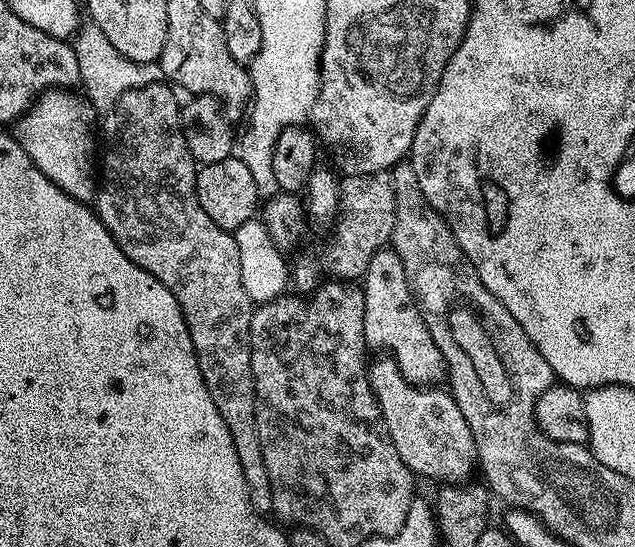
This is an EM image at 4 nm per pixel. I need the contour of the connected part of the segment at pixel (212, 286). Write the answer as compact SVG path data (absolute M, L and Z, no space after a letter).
M167 83L146 85L126 93L106 114L107 150L101 153L101 180L97 185L94 204L101 223L105 223L127 258L173 291L173 299L177 299L189 327L205 387L217 411L221 411L225 427L229 427L233 447L237 447L237 459L241 459L241 471L245 471L249 499L257 512L267 515L272 512L273 495L255 422L255 384L251 370L253 302L241 283L240 252L237 251L234 232L217 227L217 223L205 215L197 199L197 162L185 143L183 125L179 121L181 101L175 98L174 92L176 90Z

